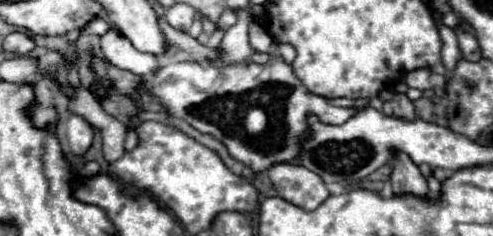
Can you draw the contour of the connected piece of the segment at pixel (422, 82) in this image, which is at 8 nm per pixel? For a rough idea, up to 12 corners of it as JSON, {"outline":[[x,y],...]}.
{"outline":[[414,69],[406,75],[406,85],[420,91],[430,89],[430,69]]}

